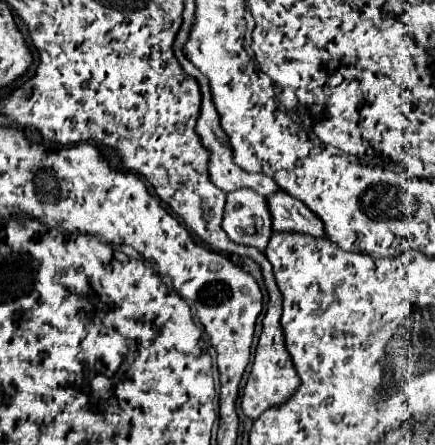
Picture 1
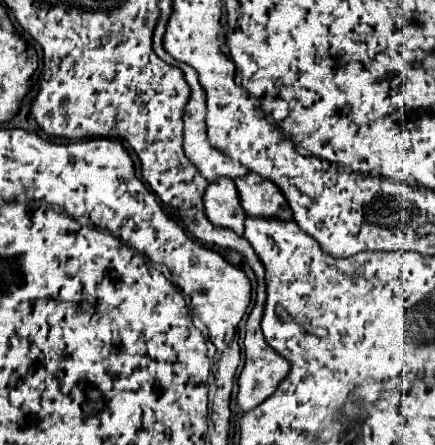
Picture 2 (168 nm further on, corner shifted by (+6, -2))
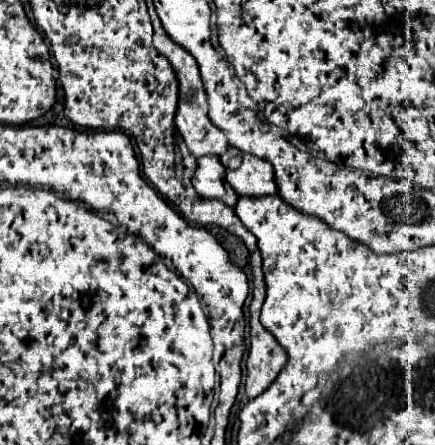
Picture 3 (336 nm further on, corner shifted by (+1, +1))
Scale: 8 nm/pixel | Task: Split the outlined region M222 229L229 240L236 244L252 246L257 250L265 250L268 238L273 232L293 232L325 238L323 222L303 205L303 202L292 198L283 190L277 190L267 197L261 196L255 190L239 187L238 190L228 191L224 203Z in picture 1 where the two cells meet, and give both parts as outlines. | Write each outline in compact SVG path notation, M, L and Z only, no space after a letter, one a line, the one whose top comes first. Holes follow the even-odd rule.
M247 187L226 193L221 226L229 240L264 251L273 233L271 224L266 197Z
M277 190L266 197L271 213L273 232L293 232L325 238L323 222L303 205L283 190Z

